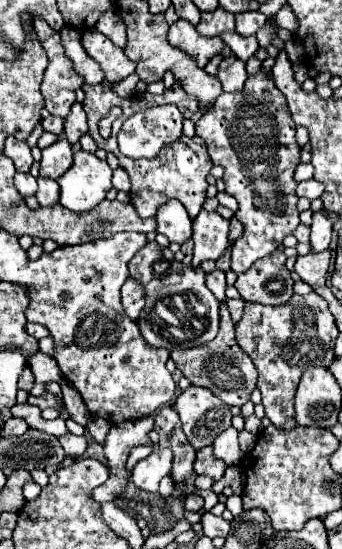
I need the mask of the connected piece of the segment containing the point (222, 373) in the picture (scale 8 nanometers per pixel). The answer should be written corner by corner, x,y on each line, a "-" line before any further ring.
220,304
220,330
212,342
206,346
196,346
188,350
174,350
172,360
176,362
176,368
196,386
204,386
212,390
218,398
222,398
228,406
242,406
250,400
252,390
256,388
258,372
252,364
252,360
240,350
234,338
234,324
230,320
230,314
226,310
226,304

